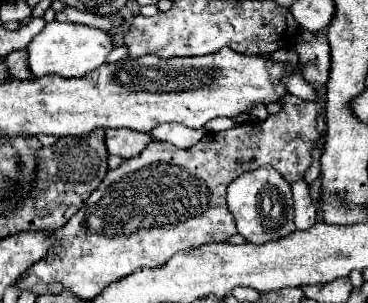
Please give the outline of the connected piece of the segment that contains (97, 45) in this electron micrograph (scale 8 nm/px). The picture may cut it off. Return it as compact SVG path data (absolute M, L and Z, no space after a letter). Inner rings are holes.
M52 21L48 23L26 47L28 51L28 67L30 73L38 79L44 75L60 75L60 77L84 77L90 71L98 69L104 61L106 55L112 51L112 39L108 33L86 27L86 25L76 25L76 23L58 23Z

